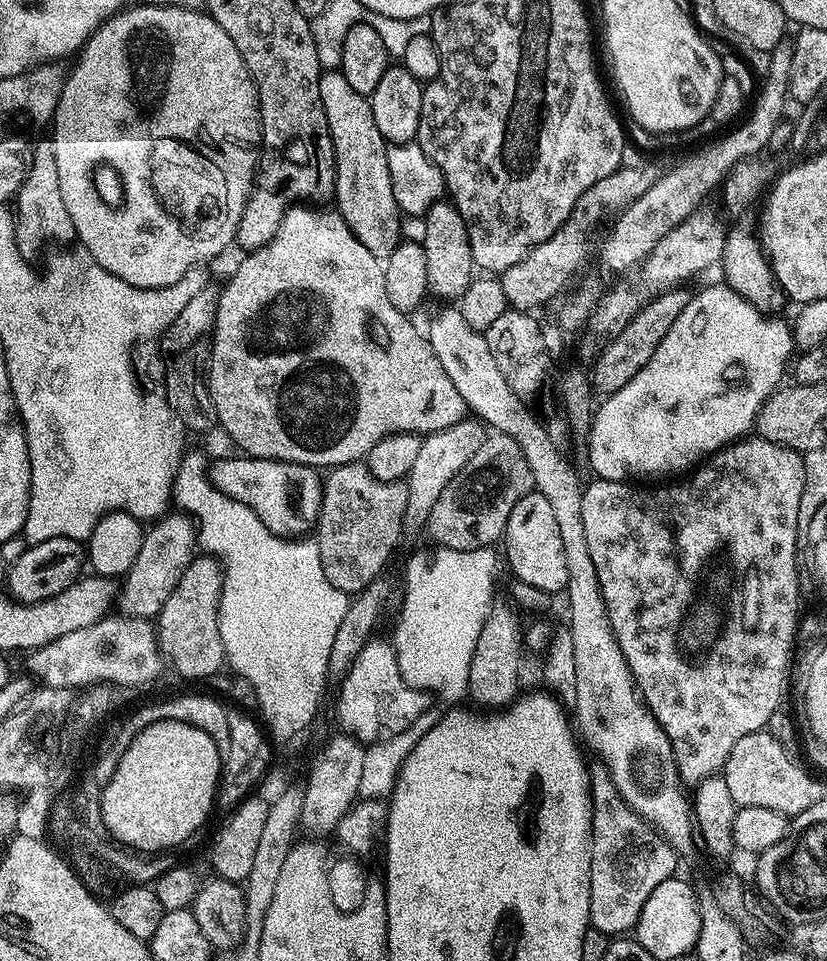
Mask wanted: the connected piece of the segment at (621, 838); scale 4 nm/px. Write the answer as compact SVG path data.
M603 762L594 763L588 770L588 793L592 795L592 857L590 858L590 924L602 930L609 938L619 937L633 931L642 914L642 906L646 906L646 898L654 894L662 882L673 879L677 875L676 858L678 852L643 817L625 802L616 788L608 765Z

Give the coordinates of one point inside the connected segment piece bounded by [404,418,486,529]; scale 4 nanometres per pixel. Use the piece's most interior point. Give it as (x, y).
(442, 454)

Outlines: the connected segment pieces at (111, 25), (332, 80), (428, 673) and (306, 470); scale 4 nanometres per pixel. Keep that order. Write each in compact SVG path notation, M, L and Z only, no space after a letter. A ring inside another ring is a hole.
M136 4L133 8L121 8L89 36L75 60L72 73L63 81L60 100L50 120L50 143L54 163L58 165L62 202L66 202L66 214L70 214L70 222L74 222L76 238L100 268L122 278L122 282L130 282L130 286L139 288L170 286L178 282L178 278L182 278L190 266L207 265L208 260L214 259L227 244L231 245L236 239L238 222L244 213L248 194L252 191L258 153L262 147L260 100L256 97L256 82L248 72L238 46L230 42L230 34L226 34L226 30L222 30L222 26L218 26L218 22L214 22L207 11L195 12L192 8L175 8L172 4ZM106 194L119 194L122 200L115 201L112 197L105 199Z
M338 70L325 71L321 75L320 93L322 94L322 106L326 110L330 138L334 146L334 158L336 159L334 200L340 203L338 205L340 216L348 223L350 230L358 238L358 242L362 242L362 246L370 250L370 254L387 258L390 254L394 254L394 250L402 242L402 235L400 236L402 213L398 202L394 200L394 186L390 182L390 166L388 165L390 145L385 140L382 130L378 130L374 122L371 99L358 94L358 90L354 90L354 86L350 86L350 82L346 82L346 78Z
M431 547L425 552L414 553L408 560L408 569L404 572L404 601L400 604L400 621L396 624L394 645L398 668L406 683L428 694L437 692L448 706L456 706L468 695L470 658L474 658L478 634L482 634L482 626L494 603L492 587L496 584L496 556L492 548L459 552Z
M239 459L220 460L217 464L215 461L211 465L210 479L219 492L250 506L276 536L292 538L307 533L304 531L315 525L324 493L322 476L317 469L281 460Z

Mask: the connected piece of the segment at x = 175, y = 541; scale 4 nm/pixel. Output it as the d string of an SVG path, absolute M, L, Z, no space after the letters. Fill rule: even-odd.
M165 514L145 531L142 550L138 550L138 558L134 558L134 566L122 578L118 588L118 608L124 616L132 616L137 620L155 618L162 610L166 598L178 586L182 574L186 574L186 566L194 559L198 548L198 530L191 519L185 515Z

